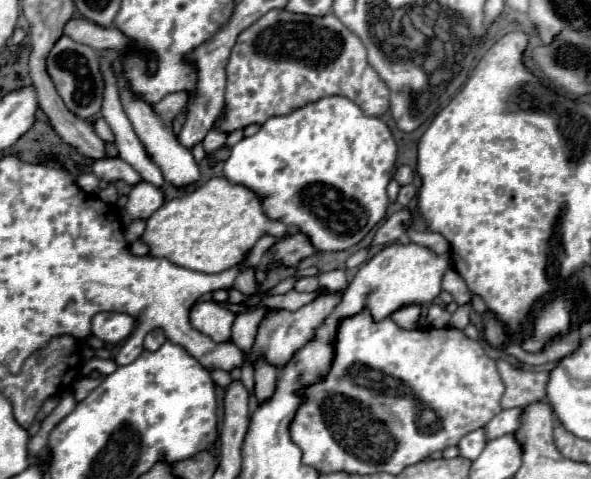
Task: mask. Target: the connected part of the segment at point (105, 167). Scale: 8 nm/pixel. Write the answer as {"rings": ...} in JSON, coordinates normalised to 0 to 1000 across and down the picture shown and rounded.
{"rings":[[[181,330],[161,338],[151,351],[168,374],[179,380],[208,376],[222,388],[235,384],[242,372],[205,330]]]}

